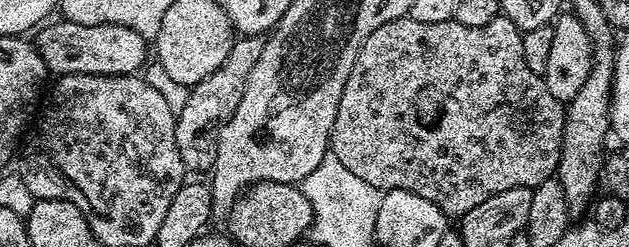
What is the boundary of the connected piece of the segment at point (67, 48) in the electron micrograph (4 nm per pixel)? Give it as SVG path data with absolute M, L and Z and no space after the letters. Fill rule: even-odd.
M66 21L58 22L48 22L37 31L39 53L52 76L133 75L144 70L149 59L149 43L141 37L141 33L125 25L112 23L77 25Z

